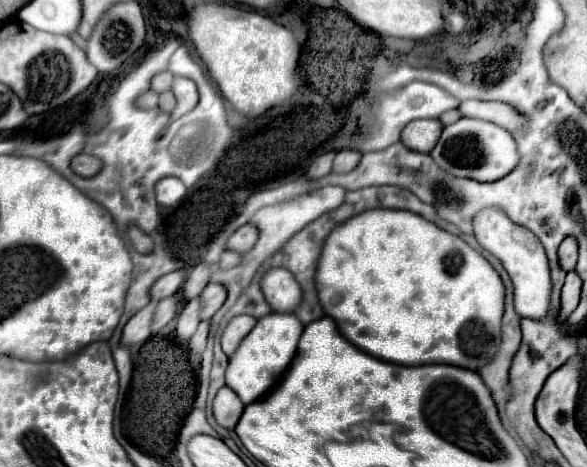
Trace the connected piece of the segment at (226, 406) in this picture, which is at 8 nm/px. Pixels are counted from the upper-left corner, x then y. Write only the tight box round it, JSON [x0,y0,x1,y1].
[212,387,244,429]

